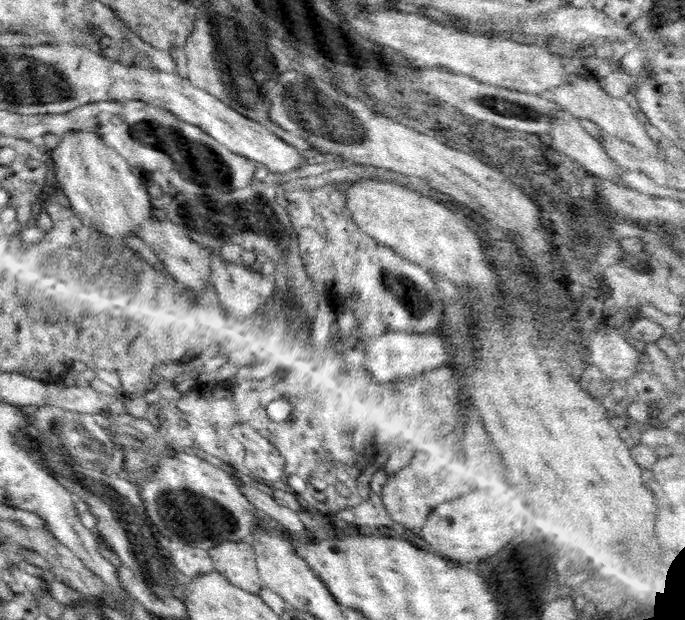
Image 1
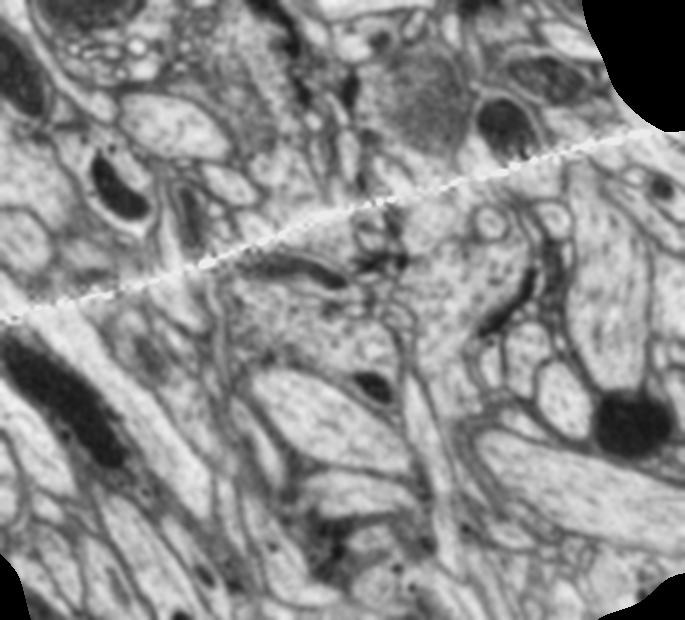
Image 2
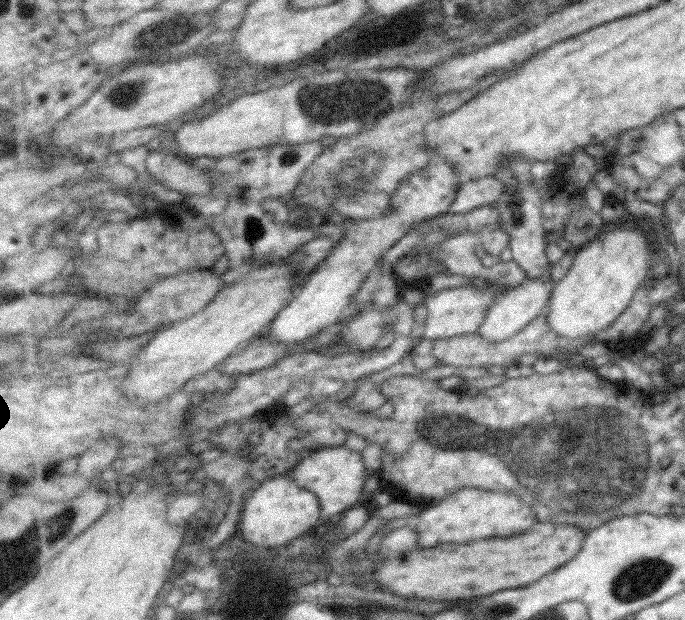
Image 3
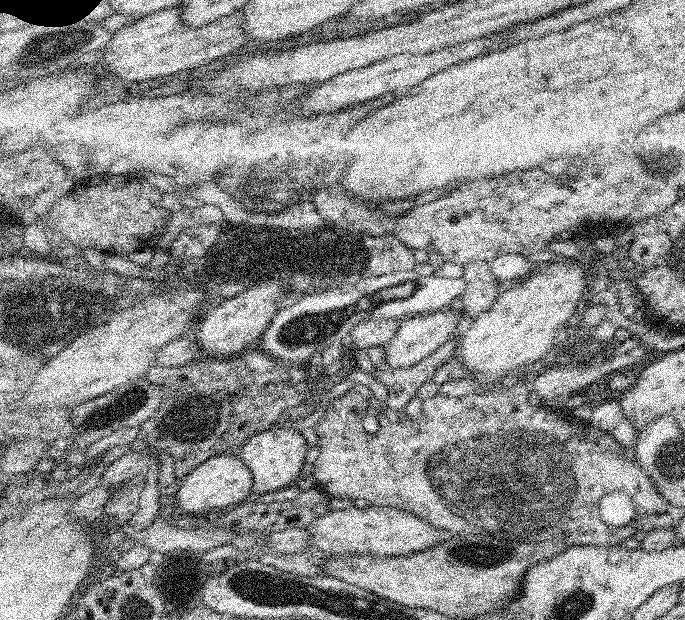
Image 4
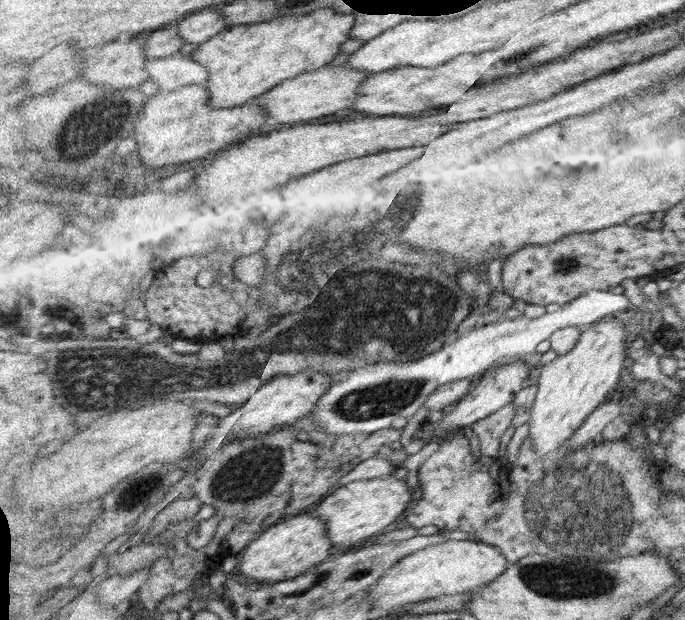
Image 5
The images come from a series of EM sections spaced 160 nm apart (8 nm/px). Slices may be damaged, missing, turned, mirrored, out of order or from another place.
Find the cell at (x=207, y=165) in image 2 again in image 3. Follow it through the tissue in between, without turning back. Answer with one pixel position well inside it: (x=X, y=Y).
(x=518, y=306)

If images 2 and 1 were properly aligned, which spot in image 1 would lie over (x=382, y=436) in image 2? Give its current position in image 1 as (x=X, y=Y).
(x=487, y=297)

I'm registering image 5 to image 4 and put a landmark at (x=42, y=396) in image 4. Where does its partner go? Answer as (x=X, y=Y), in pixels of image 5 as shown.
(x=92, y=458)

